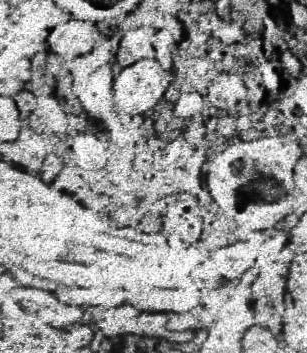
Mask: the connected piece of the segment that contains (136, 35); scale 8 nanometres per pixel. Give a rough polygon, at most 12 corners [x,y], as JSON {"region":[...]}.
{"region":[[135,27],[123,33],[119,65],[155,59],[151,35]]}

